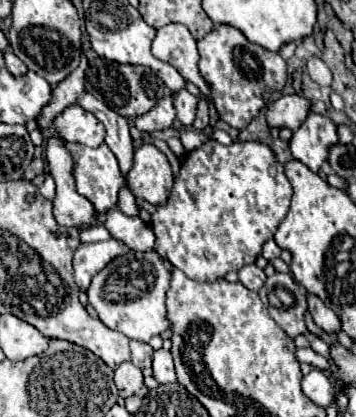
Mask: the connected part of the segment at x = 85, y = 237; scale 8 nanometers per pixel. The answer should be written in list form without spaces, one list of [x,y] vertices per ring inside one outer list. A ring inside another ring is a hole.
[[[97,226],[97,228],[89,228],[85,232],[81,232],[81,242],[99,242],[99,240],[109,240],[111,234],[105,230],[105,226]]]

